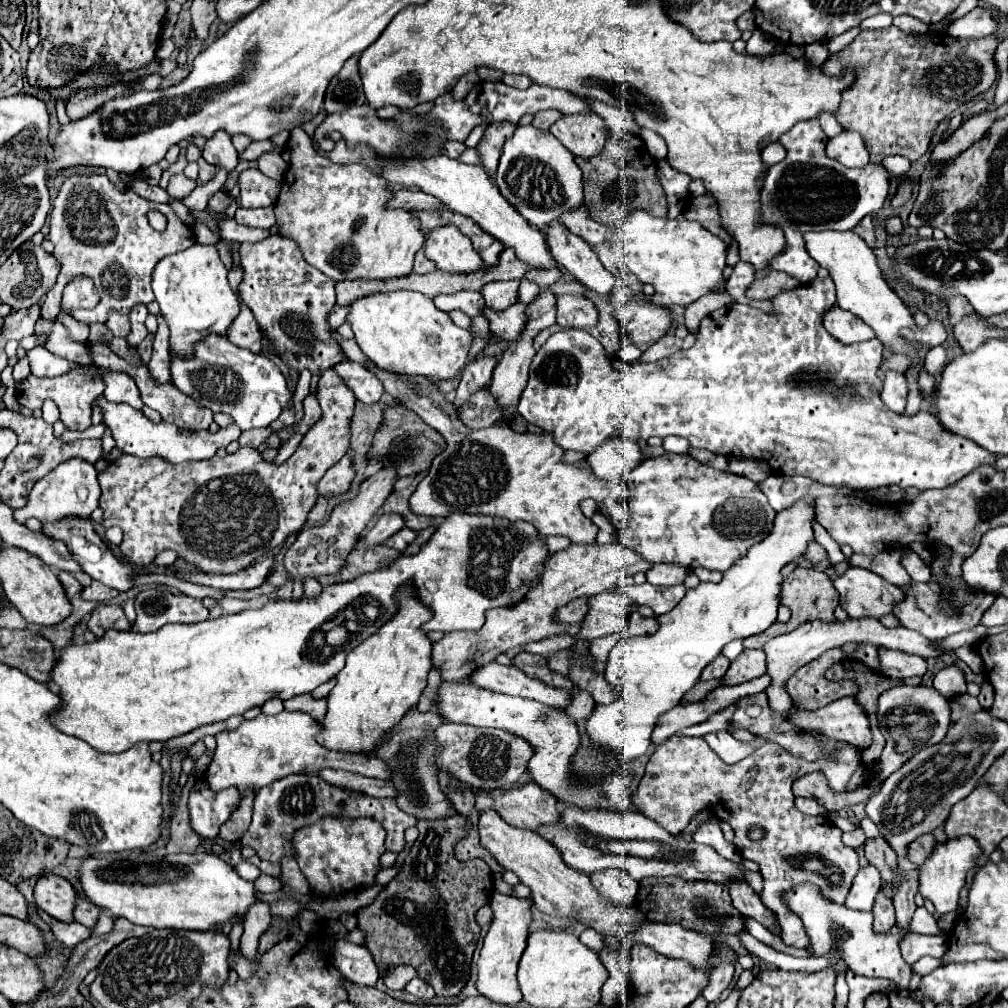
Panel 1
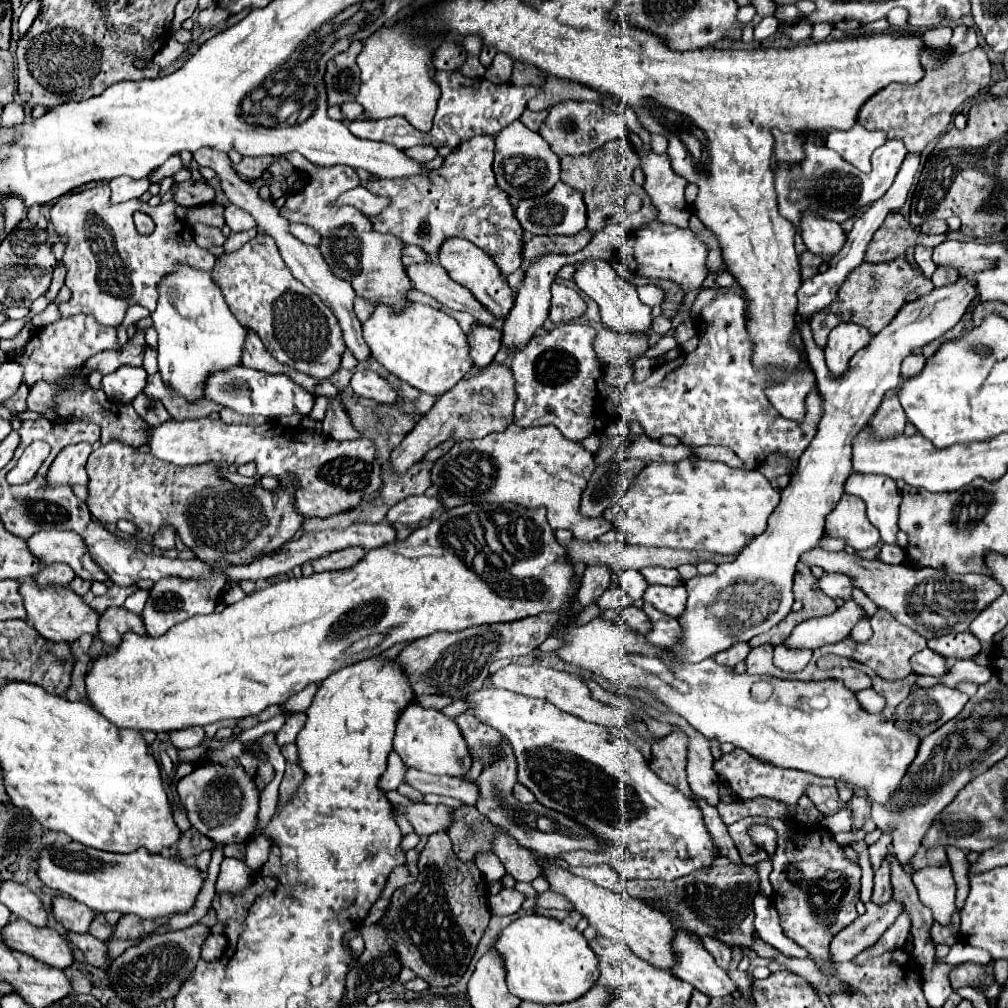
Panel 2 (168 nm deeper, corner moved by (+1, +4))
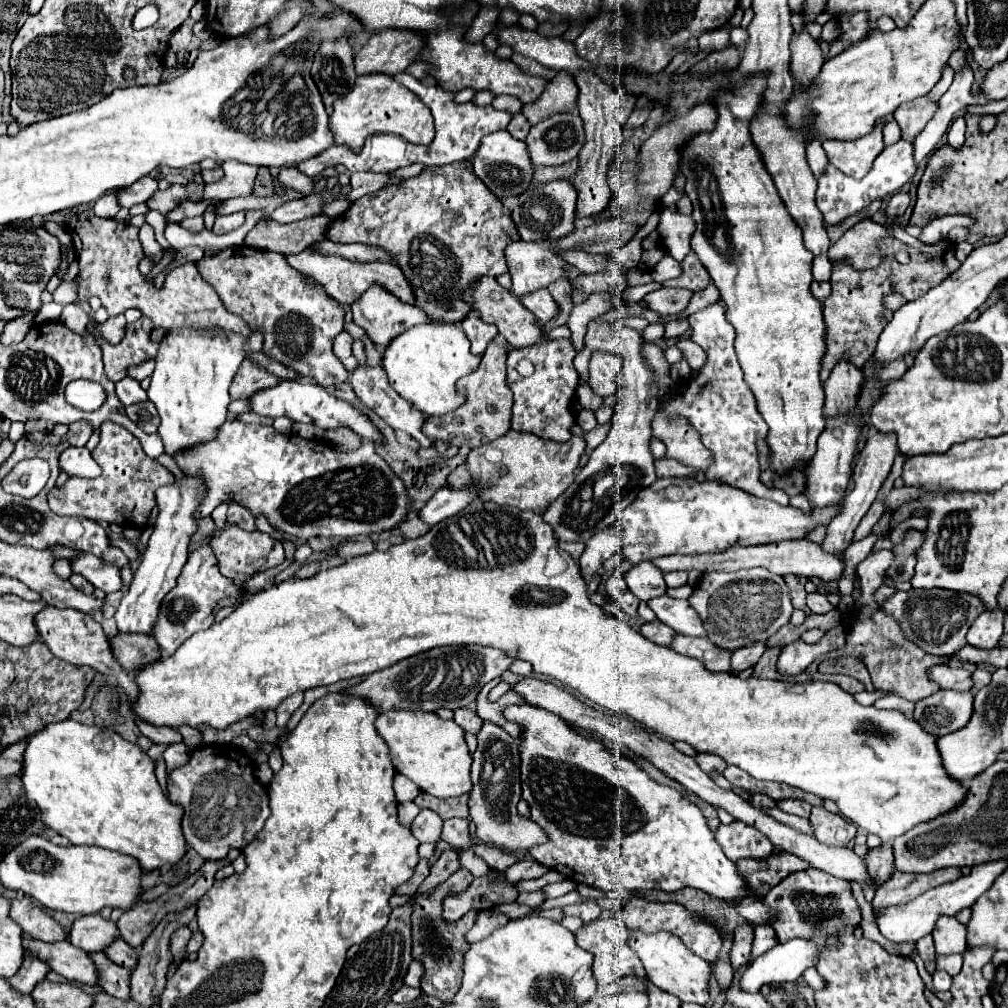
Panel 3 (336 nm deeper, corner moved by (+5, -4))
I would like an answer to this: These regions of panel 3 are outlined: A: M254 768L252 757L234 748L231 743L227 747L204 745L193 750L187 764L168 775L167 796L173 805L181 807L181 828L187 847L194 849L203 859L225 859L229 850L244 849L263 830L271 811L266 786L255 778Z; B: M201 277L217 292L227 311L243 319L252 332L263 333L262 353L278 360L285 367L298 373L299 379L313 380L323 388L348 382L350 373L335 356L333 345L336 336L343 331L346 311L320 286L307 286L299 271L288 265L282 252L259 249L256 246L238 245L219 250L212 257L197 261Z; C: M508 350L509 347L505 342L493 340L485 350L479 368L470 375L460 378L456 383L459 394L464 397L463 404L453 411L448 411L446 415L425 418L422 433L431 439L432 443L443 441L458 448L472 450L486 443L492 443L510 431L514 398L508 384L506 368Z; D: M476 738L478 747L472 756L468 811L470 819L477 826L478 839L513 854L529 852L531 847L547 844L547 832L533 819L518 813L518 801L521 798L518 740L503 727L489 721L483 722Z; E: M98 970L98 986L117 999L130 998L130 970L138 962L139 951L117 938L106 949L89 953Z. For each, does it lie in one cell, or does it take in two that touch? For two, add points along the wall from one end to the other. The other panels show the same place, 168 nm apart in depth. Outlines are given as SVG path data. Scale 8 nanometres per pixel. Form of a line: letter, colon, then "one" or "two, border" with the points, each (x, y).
A: one
B: one
C: one
D: one
E: two, border (101, 952), (111, 961), (129, 970)

